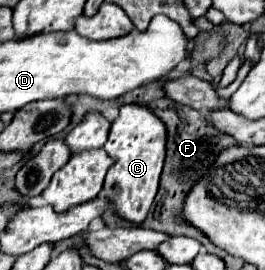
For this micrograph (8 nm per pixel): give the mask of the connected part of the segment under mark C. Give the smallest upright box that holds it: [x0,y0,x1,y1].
[101,104,165,224]

